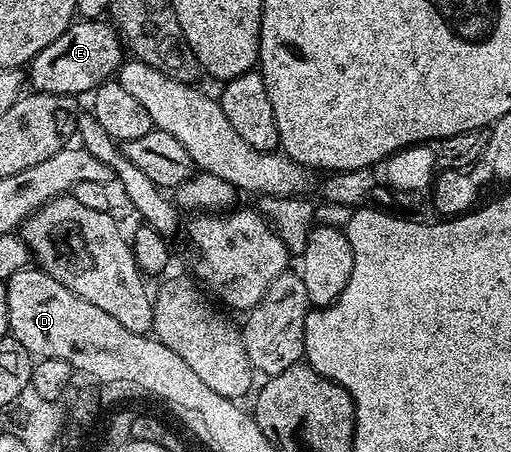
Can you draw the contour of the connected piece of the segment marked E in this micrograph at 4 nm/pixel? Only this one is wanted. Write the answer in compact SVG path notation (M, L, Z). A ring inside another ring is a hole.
M103 18L80 19L73 21L58 41L50 41L42 53L33 57L26 67L26 79L33 92L80 97L83 91L91 93L100 84L109 82L119 72L125 58L125 44L111 22Z

